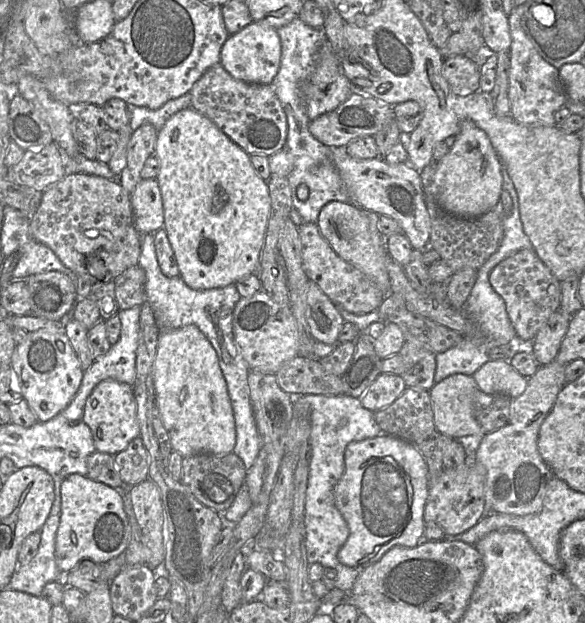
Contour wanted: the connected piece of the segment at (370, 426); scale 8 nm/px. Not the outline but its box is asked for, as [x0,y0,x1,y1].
[294,394,381,607]

